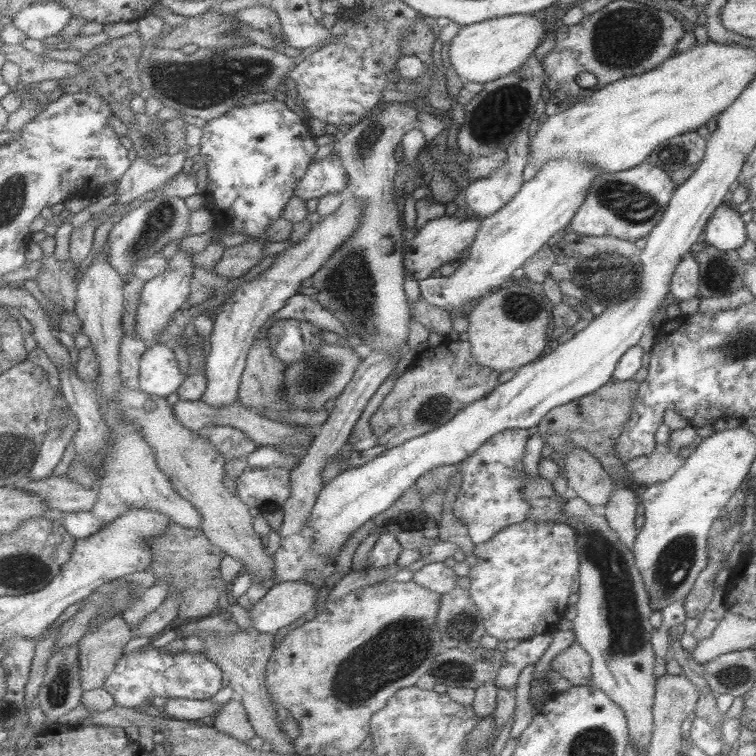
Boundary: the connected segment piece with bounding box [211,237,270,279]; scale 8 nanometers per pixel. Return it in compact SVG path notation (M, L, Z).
M263 237L262 239L227 248L211 272L219 278L225 277L227 279L239 278L247 274L253 266L257 266L264 258L265 244L263 243L267 240L270 241L270 238Z

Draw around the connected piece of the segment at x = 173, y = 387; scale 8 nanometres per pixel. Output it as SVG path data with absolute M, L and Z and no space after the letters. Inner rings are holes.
M170 343L148 347L140 368L140 389L143 392L166 397L171 392L177 393L185 380L187 376L179 368Z

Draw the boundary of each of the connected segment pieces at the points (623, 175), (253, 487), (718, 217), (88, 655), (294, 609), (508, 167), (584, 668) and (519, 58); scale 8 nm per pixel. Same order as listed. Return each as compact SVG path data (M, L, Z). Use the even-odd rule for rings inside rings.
M645 161L629 170L597 173L569 229L581 236L609 236L627 242L647 237L662 218L675 188L667 171Z
M248 468L236 480L236 493L251 508L265 506L267 503L282 505L291 498L292 472L288 468Z
M721 204L711 214L707 225L703 228L704 244L716 250L734 252L743 245L746 238L745 224L747 218L740 216L736 208Z
M121 614L101 621L97 628L89 631L83 637L83 640L79 643L79 654L83 689L86 692L95 688L103 688L106 685L107 678L117 669L119 659L123 656L123 652L126 652L126 646L130 644L130 640L134 637L134 630L131 629L130 623Z
M287 581L271 586L263 600L248 609L252 627L261 633L275 633L311 608L316 608L319 587L309 582Z
M529 129L519 133L515 137L515 141L507 147L507 158L510 160L506 164L503 164L501 168L497 168L491 176L479 178L479 180L475 180L475 182L469 184L463 191L468 211L473 212L479 218L488 218L493 216L493 214L499 213L499 210L502 210L505 205L515 199L515 196L522 190L526 182L523 180L525 165L531 164L529 140L531 140Z
M576 642L554 656L550 667L561 674L569 685L591 684L590 656Z
M513 14L462 26L450 41L450 64L463 81L484 85L523 67L539 40L544 39L543 34L543 22L531 14Z

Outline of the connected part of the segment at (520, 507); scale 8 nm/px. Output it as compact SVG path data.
M527 429L504 430L495 434L473 456L467 457L461 464L465 478L462 478L462 485L454 502L453 514L469 527L469 534L475 543L490 541L499 531L511 525L522 523L531 516L531 502L527 502L526 495L523 494L523 489L526 488L523 456L525 456L529 438L531 438L531 434L527 432Z

